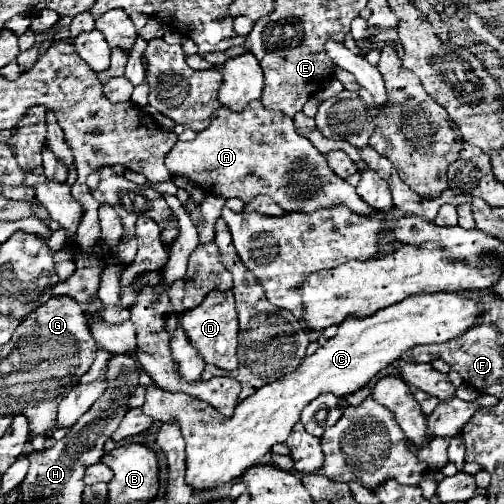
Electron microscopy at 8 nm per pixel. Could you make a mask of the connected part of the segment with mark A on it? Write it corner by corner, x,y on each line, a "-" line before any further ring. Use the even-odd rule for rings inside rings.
254,101
254,103
250,103
250,107
246,107
246,111
240,111
240,113
236,113
236,111
230,111
230,109
226,109
226,107
222,107
222,109
218,109
218,111
214,111
214,115
212,115
212,121
210,121
210,127
208,129
204,129
204,131
200,131
198,135
196,135
196,139
194,141
178,141
174,147
172,147
172,151
166,155
166,167
168,167
168,171
170,171
170,175
172,177
184,177
184,179
188,179
190,183
196,183
198,187
202,187
208,195
222,195
222,197
238,197
238,199
242,199
244,203
248,203
252,197
256,197
256,195
270,195
286,213
304,213
304,215
312,215
314,211
318,211
318,209
332,209
332,207
338,207
338,205
344,205
344,207
348,207
350,211
354,211
356,215
364,215
364,217
374,217
376,213
380,213
380,211
376,211
376,209
372,209
372,207
368,207
368,203
364,203
362,199
360,199
360,195
356,193
356,189
350,185
350,183
346,183
344,179
340,179
332,169
330,169
330,165
328,165
328,161
326,161
326,157
304,137
304,135
300,135
296,129
294,129
294,121
288,117
288,115
284,115
282,111
272,111
272,109
266,109
260,101

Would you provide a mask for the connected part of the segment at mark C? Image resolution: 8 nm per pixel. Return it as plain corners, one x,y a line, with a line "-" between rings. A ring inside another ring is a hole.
418,293
410,295
400,303
394,303
390,307
384,307
376,311
374,315
366,319
346,319
338,325
338,333
326,341
324,347
316,349
314,355
306,357
296,371
290,375
266,383
260,387
250,399
244,399
236,405
236,411
232,417
224,417
218,413
212,405
198,401
184,393
166,393
164,389
152,385
146,389
146,396
142,411
145,415
156,421
178,421
184,441
186,441
186,483
192,489
212,489
224,483
230,483
238,479
248,467
256,465
276,443
284,443
294,427
294,423
300,419
300,413
310,401
314,401
322,393
334,393
338,397
344,397
348,393
354,393
356,389
364,387
378,371
388,367
392,361
400,359
402,353
406,353
414,345
426,345
426,343
446,343
458,335
462,335
466,329
470,329
476,323
480,309
474,301
458,297
454,293

